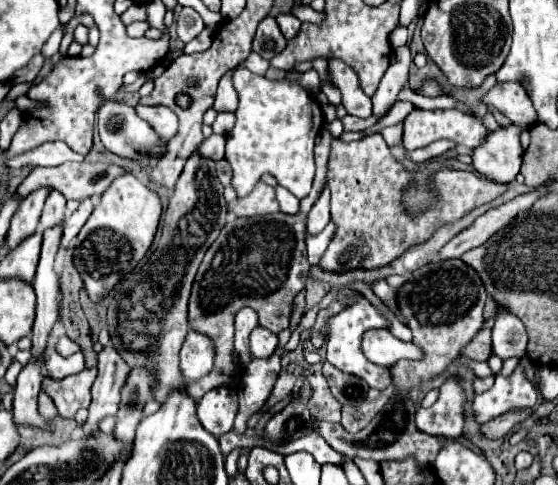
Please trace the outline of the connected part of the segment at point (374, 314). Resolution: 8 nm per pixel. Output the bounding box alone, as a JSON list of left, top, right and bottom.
[325,299,392,390]

